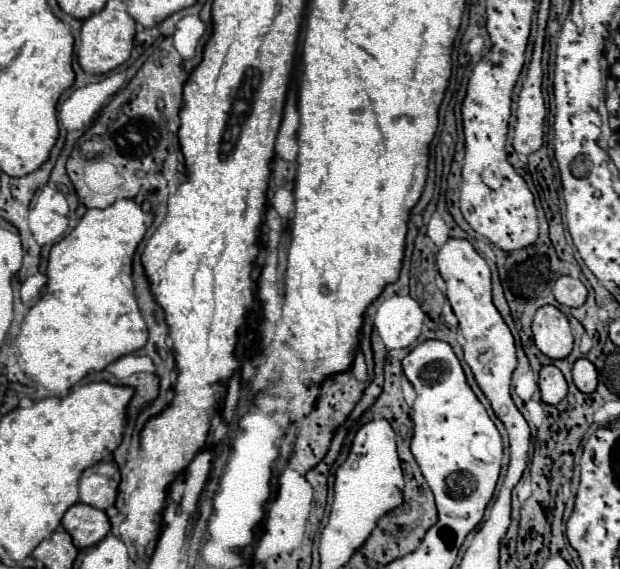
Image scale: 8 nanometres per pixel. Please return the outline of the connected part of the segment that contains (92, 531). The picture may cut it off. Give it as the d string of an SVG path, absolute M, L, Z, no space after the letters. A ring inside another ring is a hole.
M81 502L73 504L65 512L61 524L71 534L73 542L75 542L75 546L79 550L95 546L111 530L109 518L107 518L107 514L103 510L87 506L87 504L81 504Z

